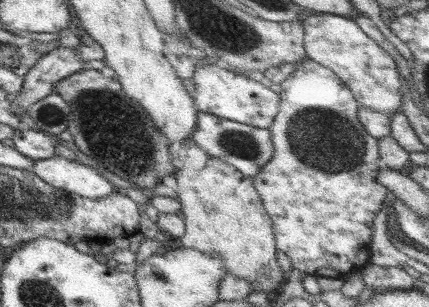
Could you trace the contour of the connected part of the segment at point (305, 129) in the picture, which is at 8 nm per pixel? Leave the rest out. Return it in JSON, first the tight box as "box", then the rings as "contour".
{"box":[253,60,391,278],"contour":[[[313,60],[301,61],[296,64],[296,69],[279,84],[281,92],[279,96],[278,112],[269,126],[271,132],[271,141],[273,146],[273,155],[265,166],[253,177],[253,186],[259,192],[262,207],[269,214],[271,222],[273,222],[273,234],[275,236],[275,244],[277,250],[285,252],[292,262],[292,268],[297,269],[300,273],[306,272],[311,276],[327,276],[327,278],[345,278],[354,270],[362,268],[370,260],[370,247],[373,229],[373,219],[376,214],[385,208],[386,204],[391,200],[390,191],[382,184],[379,184],[377,175],[379,174],[379,155],[378,141],[373,136],[369,136],[359,122],[357,112],[359,112],[359,103],[355,100],[353,93],[349,87],[329,68],[313,62]]]}

